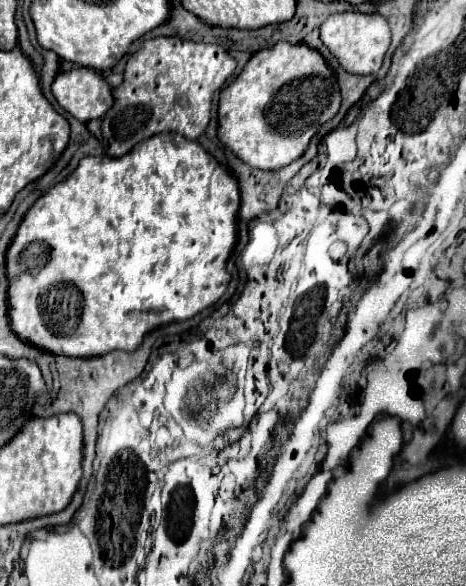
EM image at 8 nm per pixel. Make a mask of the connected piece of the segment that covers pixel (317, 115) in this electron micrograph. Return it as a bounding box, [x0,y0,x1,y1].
[217,42,341,170]

